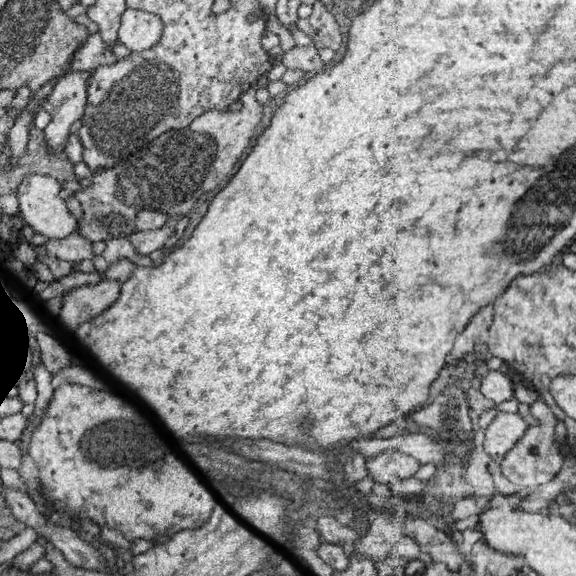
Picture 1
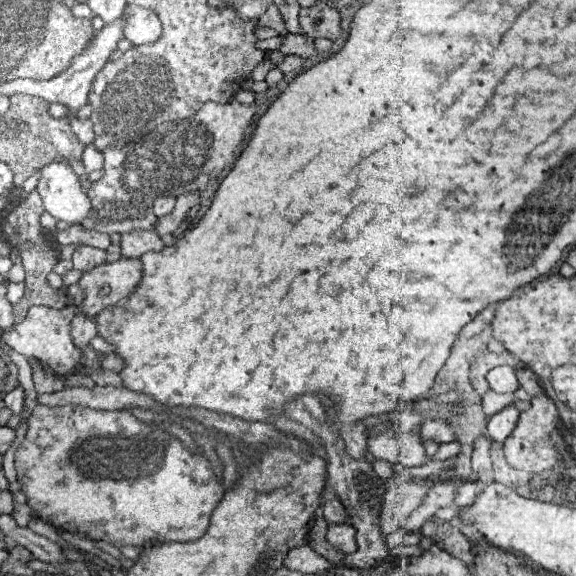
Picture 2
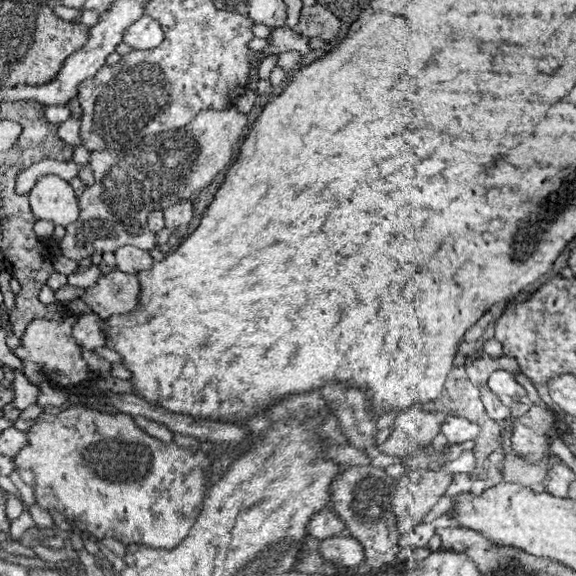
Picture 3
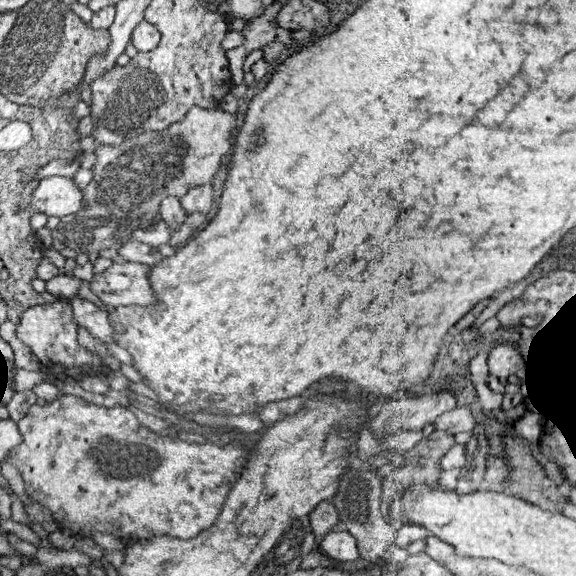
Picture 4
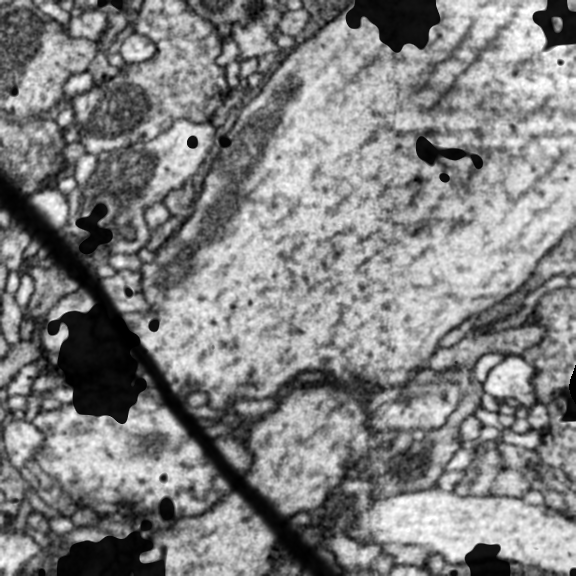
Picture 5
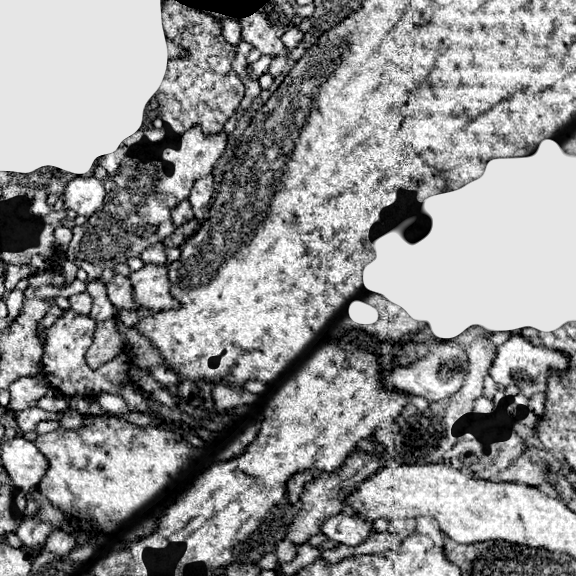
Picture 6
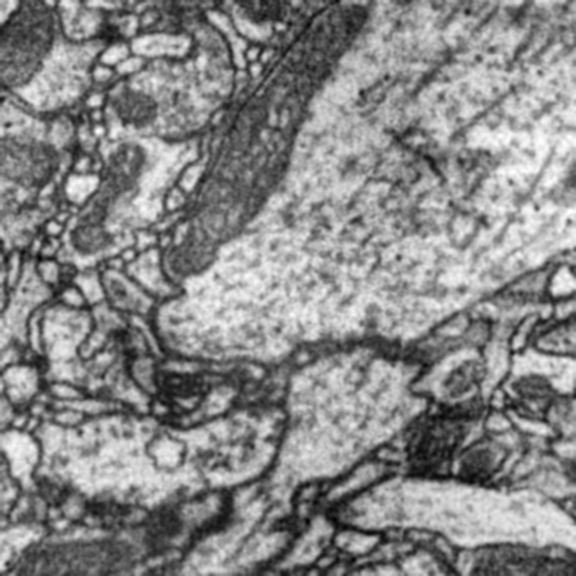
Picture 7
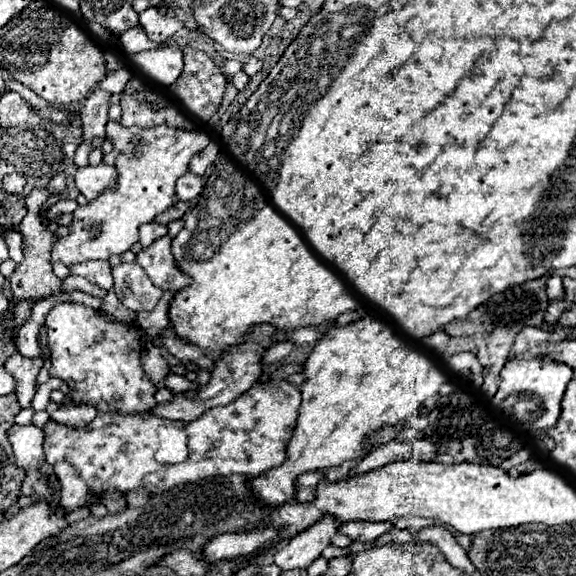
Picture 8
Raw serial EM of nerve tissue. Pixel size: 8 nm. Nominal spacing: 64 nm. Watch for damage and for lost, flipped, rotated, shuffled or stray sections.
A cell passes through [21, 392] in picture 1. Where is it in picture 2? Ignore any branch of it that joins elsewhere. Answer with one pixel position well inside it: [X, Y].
[15, 400]

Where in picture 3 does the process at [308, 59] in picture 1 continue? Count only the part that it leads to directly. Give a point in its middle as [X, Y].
[282, 39]

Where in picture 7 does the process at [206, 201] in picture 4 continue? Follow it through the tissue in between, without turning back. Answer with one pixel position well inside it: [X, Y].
[192, 176]

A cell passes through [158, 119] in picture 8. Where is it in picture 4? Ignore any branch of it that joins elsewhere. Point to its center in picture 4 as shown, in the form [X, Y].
[189, 65]

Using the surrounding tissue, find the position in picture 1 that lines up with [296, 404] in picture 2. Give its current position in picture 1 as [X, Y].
[289, 418]

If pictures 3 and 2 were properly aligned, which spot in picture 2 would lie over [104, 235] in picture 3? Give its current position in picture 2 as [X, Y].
[112, 222]

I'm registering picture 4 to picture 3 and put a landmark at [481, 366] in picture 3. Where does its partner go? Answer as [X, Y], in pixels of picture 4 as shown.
[476, 351]

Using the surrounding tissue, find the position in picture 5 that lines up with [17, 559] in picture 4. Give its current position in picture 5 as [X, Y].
[39, 547]

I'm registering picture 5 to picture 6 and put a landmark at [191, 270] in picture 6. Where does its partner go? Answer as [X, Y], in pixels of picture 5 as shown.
[167, 271]

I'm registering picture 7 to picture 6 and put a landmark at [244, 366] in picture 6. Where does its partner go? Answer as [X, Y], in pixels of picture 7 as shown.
[232, 352]

